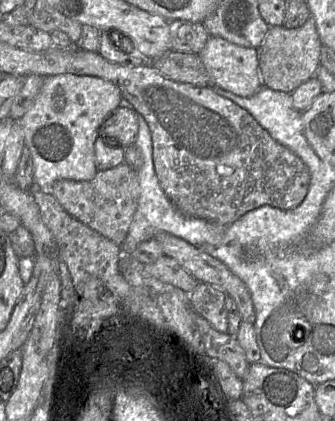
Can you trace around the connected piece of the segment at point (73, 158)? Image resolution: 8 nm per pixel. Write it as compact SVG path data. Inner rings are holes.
M61 74L44 77L42 87L31 109L17 120L24 133L25 147L29 150L34 168L34 183L42 191L50 191L52 185L62 179L89 181L98 172L95 163L95 141L100 128L111 114L120 107L121 91L112 82L93 76Z

